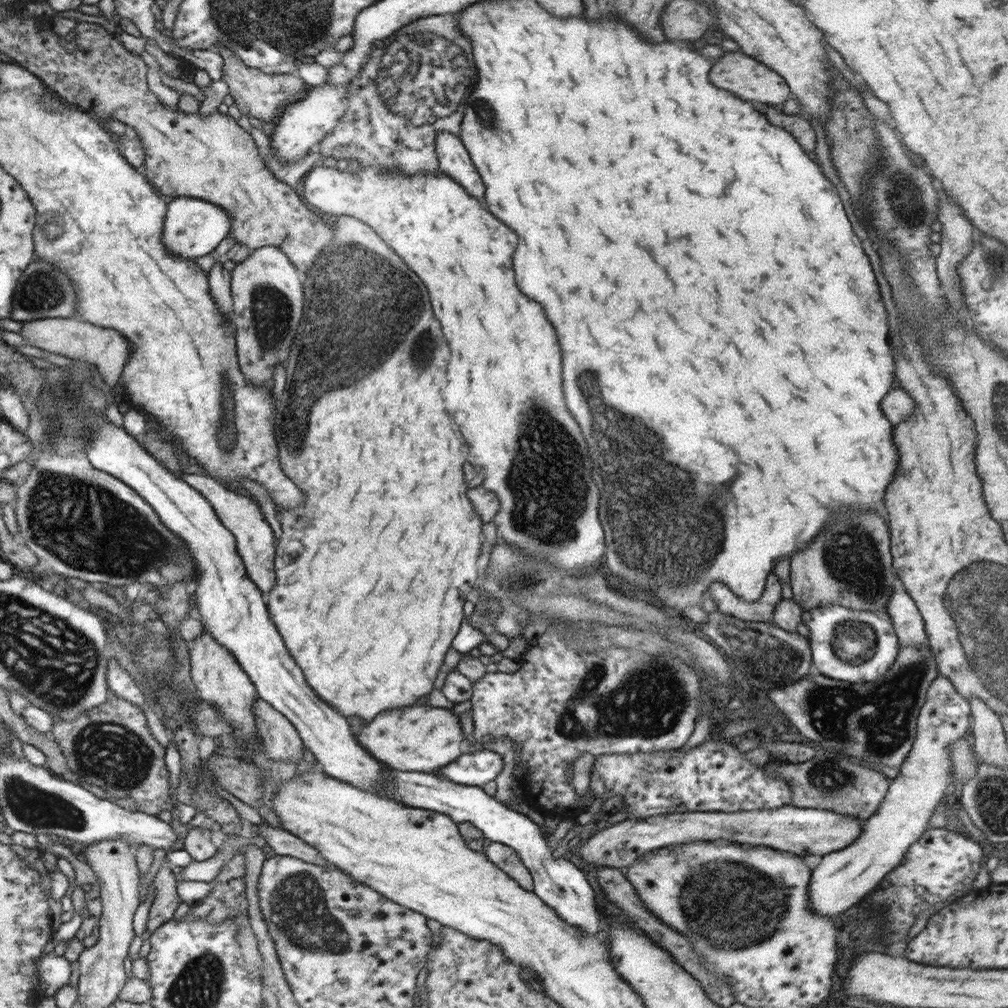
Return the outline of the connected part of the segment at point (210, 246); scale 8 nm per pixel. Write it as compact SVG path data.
M176 197L169 204L167 224L165 224L163 243L170 254L180 258L197 259L210 255L227 238L232 230L233 220L223 207L213 205L202 199L192 197Z

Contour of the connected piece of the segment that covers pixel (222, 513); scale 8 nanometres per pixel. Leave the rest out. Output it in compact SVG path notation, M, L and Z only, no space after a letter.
M187 474L181 476L192 488L198 489L212 505L212 509L219 515L219 519L235 535L236 548L246 565L247 572L258 585L263 594L267 594L276 584L274 535L270 524L264 518L258 501L253 497L246 497L230 491L212 477L201 474Z

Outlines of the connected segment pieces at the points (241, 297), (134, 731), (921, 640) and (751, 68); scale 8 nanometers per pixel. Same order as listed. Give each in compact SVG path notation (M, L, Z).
M274 246L254 250L237 264L231 273L231 295L234 304L233 318L237 333L237 348L239 357L239 369L244 373L244 379L256 387L272 388L274 384L273 371L276 365L282 362L285 367L288 355L293 345L294 337L304 311L303 277L294 264L284 255L280 248Z
M115 695L109 696L101 706L89 708L74 721L64 721L53 718L51 737L57 742L62 754L67 758L68 768L84 782L98 786L110 797L116 799L132 800L137 804L138 810L149 815L156 815L162 810L170 810L172 806L172 782L168 781L166 749L162 748L150 734L146 716L141 706L136 706L127 700Z
M893 588L893 592L886 611L899 643L902 648L914 645L916 649L922 649L923 644L928 643L923 616L905 588Z
M740 50L726 52L722 57L716 59L710 71L710 80L718 88L724 88L724 90L732 92L736 98L756 106L770 105L782 110L783 104L791 96L785 78Z

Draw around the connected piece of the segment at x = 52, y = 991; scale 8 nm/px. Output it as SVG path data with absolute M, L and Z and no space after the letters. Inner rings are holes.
M53 952L42 958L39 966L39 985L44 996L54 998L62 986L69 984L70 963L63 956L54 955Z

